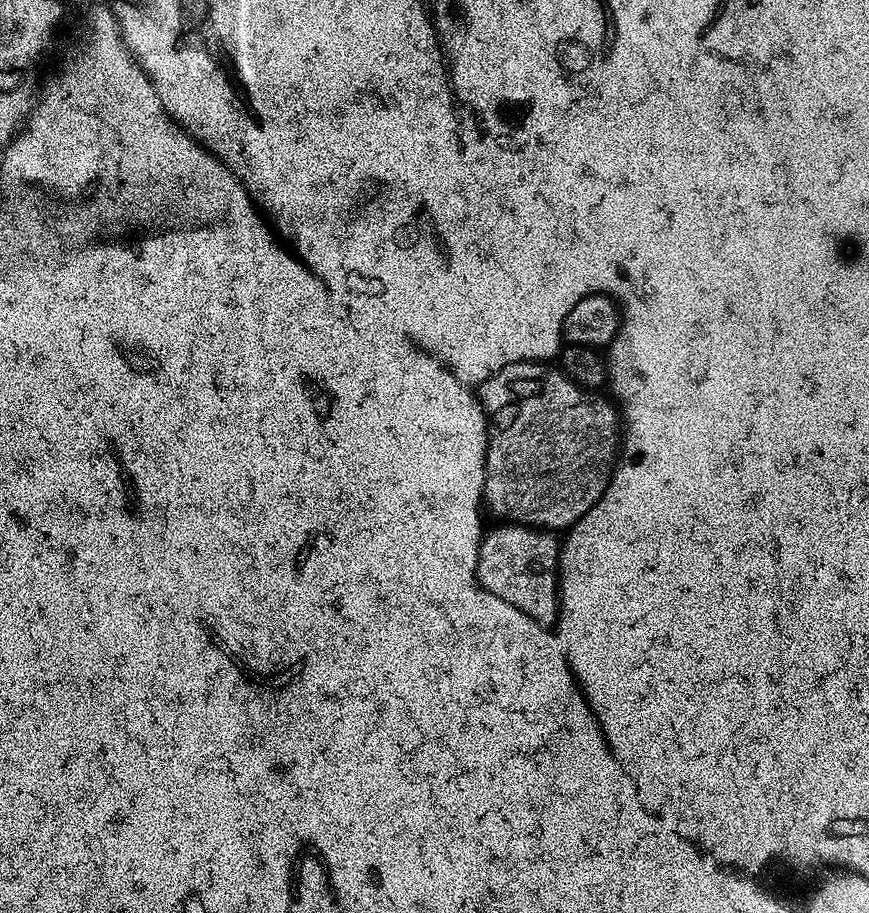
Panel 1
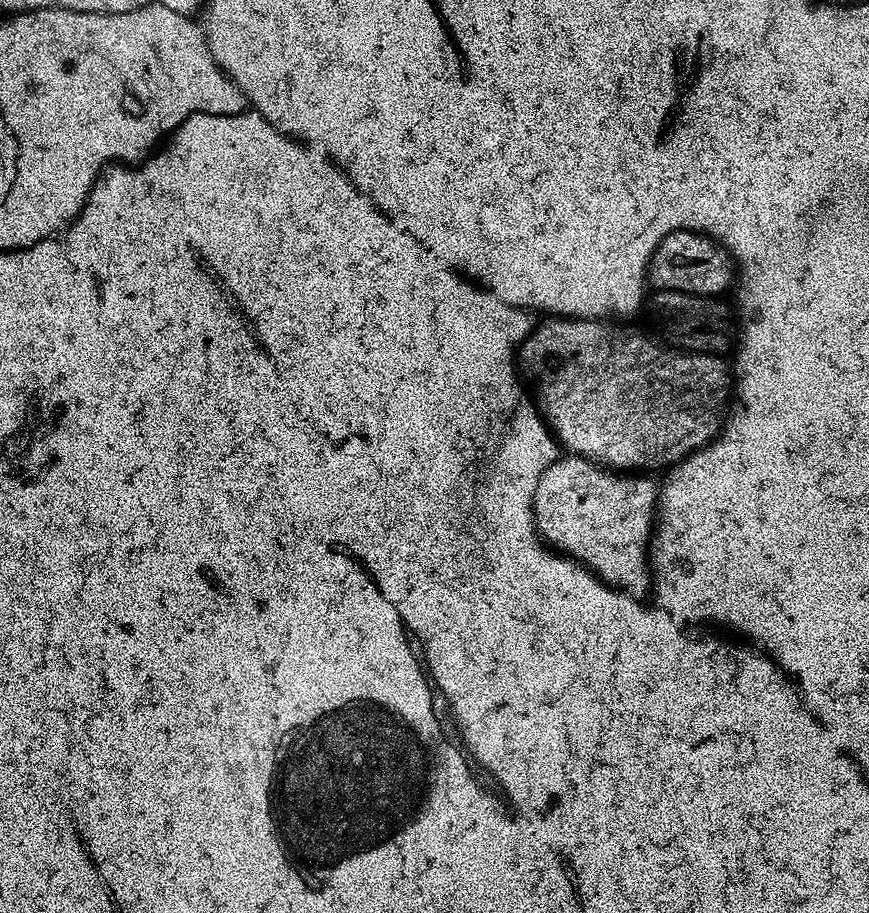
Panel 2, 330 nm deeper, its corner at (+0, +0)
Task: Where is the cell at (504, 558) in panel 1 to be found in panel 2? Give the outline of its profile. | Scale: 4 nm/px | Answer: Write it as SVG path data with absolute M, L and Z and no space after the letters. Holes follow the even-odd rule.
M561 455L538 478L538 490L534 490L534 514L536 529L551 547L567 554L573 560L587 564L605 584L613 585L632 594L639 584L650 577L650 541L654 535L654 517L658 512L658 484L648 474L625 474L613 470L587 456Z

